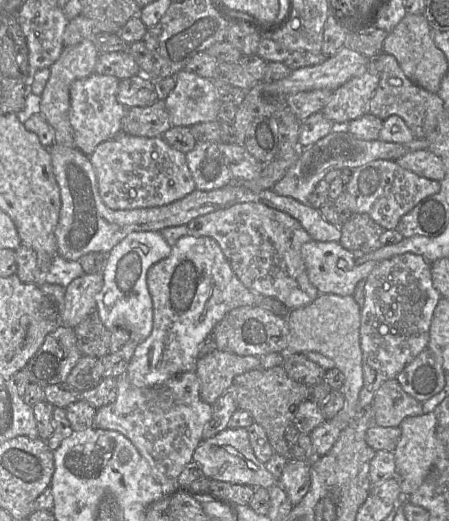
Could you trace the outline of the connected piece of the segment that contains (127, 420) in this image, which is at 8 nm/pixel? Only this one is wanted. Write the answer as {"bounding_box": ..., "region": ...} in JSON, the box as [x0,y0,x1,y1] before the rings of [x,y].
{"bounding_box":[92,370,212,491],"region":[[[195,370],[183,372],[169,379],[168,381],[166,381],[161,385],[152,387],[134,386],[128,380],[126,373],[124,373],[117,377],[117,397],[115,401],[106,406],[102,406],[101,408],[96,409],[96,414],[93,419],[92,427],[95,429],[117,431],[122,435],[124,435],[126,438],[128,438],[132,442],[132,444],[136,447],[136,449],[139,451],[139,453],[142,455],[142,457],[148,462],[154,478],[163,486],[164,490],[166,491],[172,488],[173,486],[181,485],[178,484],[177,482],[178,477],[185,468],[185,466],[193,460],[194,451],[202,441],[203,431],[207,423],[211,419],[211,416],[212,416],[212,405],[204,402],[200,397],[200,381]]]}

